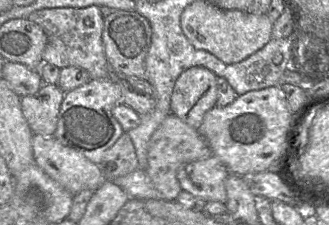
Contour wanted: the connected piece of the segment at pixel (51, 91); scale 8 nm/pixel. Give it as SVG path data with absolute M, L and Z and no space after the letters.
M43 84L35 94L21 97L21 109L33 134L53 136L64 96L57 84Z

